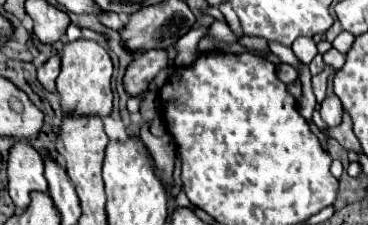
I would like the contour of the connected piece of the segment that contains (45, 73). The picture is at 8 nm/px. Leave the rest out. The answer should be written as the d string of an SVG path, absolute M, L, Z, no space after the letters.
M54 54L50 56L50 60L46 64L40 66L38 70L38 80L42 82L42 86L50 92L54 92L54 84L56 84L56 78L60 74L60 56Z

